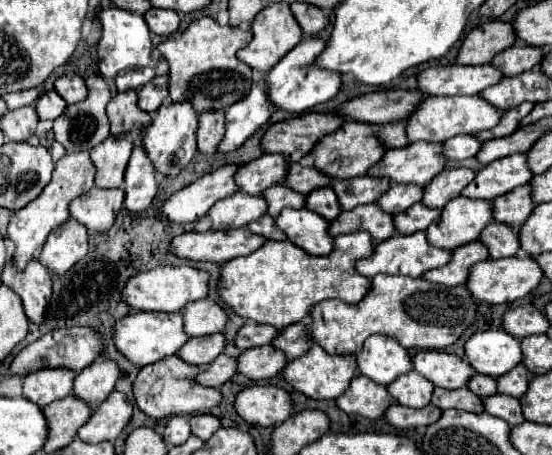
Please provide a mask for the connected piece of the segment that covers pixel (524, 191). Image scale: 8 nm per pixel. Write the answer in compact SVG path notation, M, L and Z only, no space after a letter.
M522 185L506 195L494 199L494 219L506 221L510 227L522 227L522 223L530 217L536 203L532 199L532 187Z

